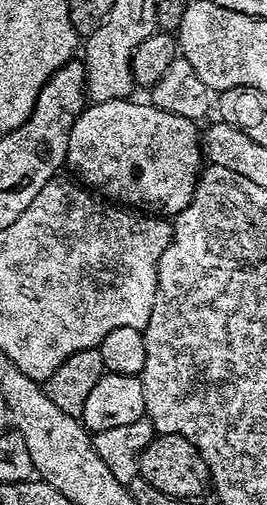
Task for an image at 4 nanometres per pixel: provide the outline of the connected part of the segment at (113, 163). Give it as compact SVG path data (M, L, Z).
M131 98L111 99L85 106L70 129L67 166L72 167L77 175L75 178L81 184L99 193L105 200L119 201L129 208L143 209L160 217L178 216L186 205L190 205L202 170L201 128L193 120L174 117L174 113L166 113L152 106L151 102L132 102Z

